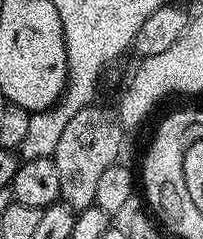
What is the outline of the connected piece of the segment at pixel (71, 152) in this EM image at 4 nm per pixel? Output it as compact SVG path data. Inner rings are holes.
M91 104L74 114L74 118L62 130L62 138L58 138L58 150L54 150L52 161L58 166L58 186L60 187L60 200L68 204L73 210L91 208L95 205L98 192L98 181L110 165L121 159L120 147L124 144L126 130L120 120L119 113L112 107L106 108Z

